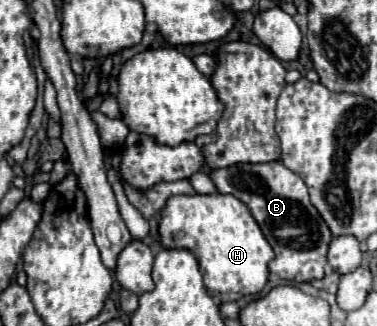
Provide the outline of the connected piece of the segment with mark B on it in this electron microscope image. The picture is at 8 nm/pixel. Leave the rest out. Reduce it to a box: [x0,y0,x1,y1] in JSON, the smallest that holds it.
[209,161,331,283]

